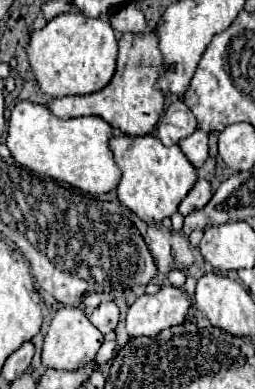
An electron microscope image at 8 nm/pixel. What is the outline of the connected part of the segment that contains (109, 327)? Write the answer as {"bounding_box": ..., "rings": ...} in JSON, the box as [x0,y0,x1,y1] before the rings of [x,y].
{"bounding_box":[89,301,119,335],"rings":[[[105,301],[101,303],[97,309],[93,309],[89,313],[89,321],[105,335],[109,331],[113,331],[117,327],[117,321],[119,321],[119,309],[113,301]]]}

